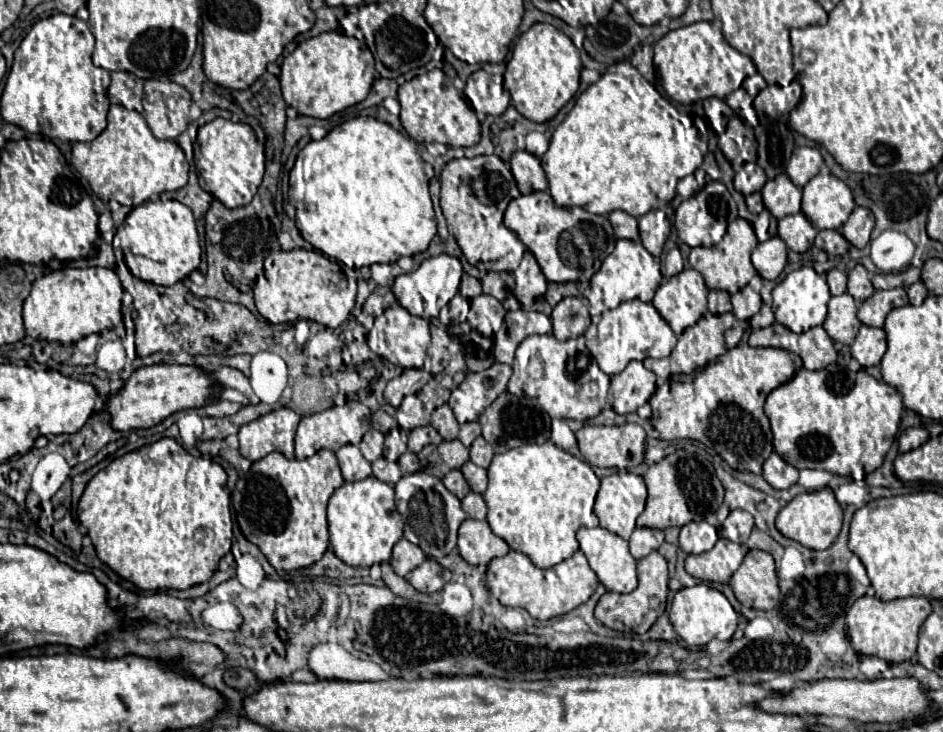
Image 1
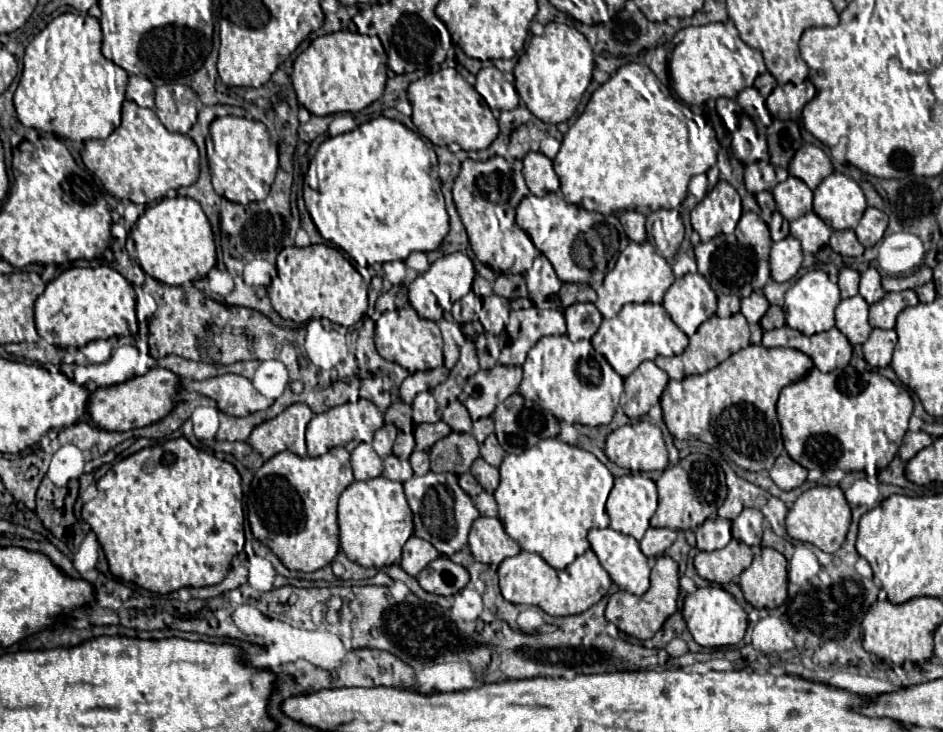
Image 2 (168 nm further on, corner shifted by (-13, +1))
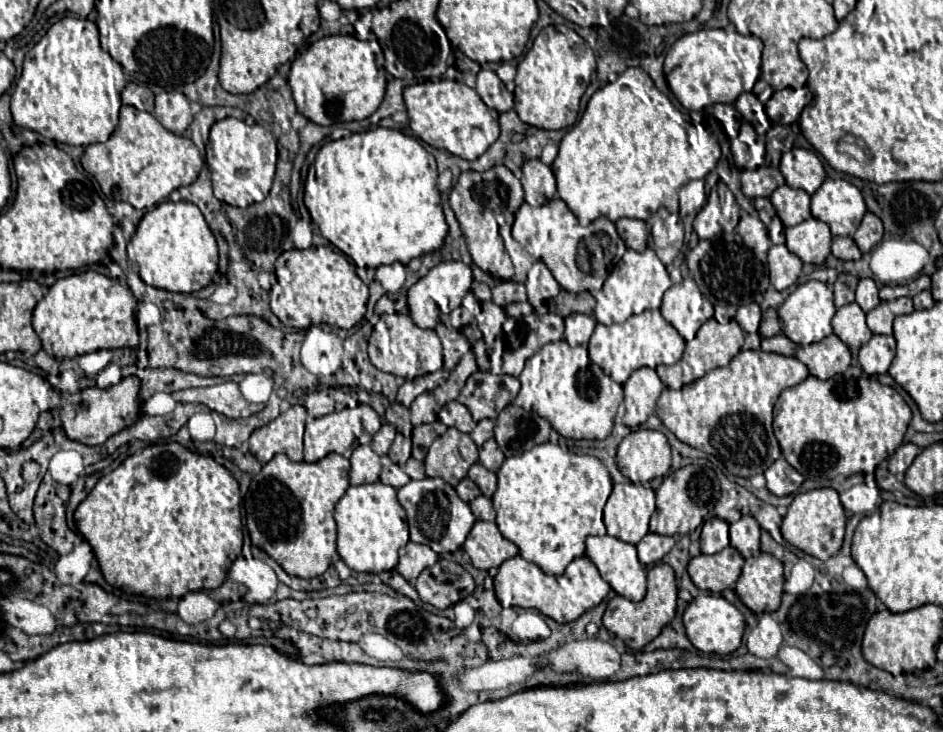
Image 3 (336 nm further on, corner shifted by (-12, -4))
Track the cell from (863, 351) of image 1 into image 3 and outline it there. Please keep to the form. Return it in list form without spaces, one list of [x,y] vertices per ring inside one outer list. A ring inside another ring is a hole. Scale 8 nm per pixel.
[[[873,336],[859,350],[859,364],[863,372],[869,376],[885,374],[893,358],[895,358],[895,338],[893,336]]]

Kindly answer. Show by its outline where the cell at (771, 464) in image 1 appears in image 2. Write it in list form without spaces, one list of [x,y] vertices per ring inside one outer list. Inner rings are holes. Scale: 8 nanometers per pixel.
[[[782,453],[782,455],[776,459],[774,467],[770,469],[772,481],[774,481],[780,489],[784,489],[784,491],[790,491],[790,489],[794,489],[794,487],[800,487],[800,485],[806,481],[806,475],[808,475],[808,471],[806,471],[802,465],[798,465],[796,461],[792,461],[786,453]]]

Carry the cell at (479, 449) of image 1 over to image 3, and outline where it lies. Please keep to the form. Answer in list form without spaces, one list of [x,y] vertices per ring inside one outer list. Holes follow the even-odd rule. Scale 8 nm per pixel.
[[[493,438],[487,440],[487,442],[481,446],[481,450],[479,450],[479,462],[481,462],[487,470],[497,472],[499,466],[503,464],[503,460],[505,460],[505,456],[503,456],[503,452],[499,450],[499,446],[497,446],[497,442],[495,442]]]

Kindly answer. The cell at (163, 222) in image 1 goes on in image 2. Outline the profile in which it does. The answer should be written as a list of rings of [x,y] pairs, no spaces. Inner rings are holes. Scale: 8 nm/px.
[[[180,195],[162,199],[154,207],[146,207],[144,215],[129,233],[126,249],[131,258],[137,257],[144,273],[166,285],[184,285],[202,279],[216,265],[213,232],[200,203]]]

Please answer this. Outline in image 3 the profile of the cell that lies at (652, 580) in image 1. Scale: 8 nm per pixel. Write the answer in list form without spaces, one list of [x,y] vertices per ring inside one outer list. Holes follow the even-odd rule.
[[[655,564],[647,572],[647,596],[641,602],[631,602],[623,596],[615,596],[607,602],[607,610],[603,614],[603,626],[621,638],[627,648],[641,650],[645,644],[649,644],[663,626],[667,626],[675,616],[675,604],[677,604],[677,584],[675,584],[675,572],[669,564]]]

